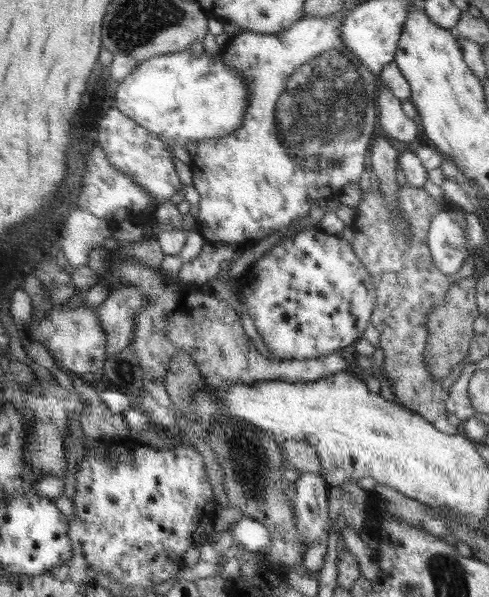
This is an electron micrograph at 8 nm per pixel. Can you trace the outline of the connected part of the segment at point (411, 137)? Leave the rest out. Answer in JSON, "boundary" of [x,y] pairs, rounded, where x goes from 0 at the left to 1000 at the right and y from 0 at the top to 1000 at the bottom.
{"boundary":[[[787,137],[771,156],[769,179],[775,183],[775,209],[783,213],[804,233],[814,233],[849,246],[857,229],[853,209],[845,199],[824,186],[822,168],[791,147]]]}

